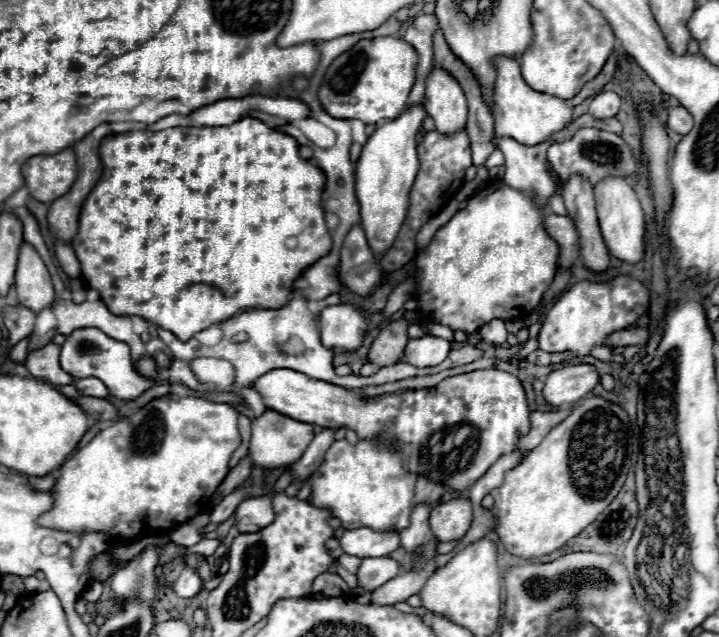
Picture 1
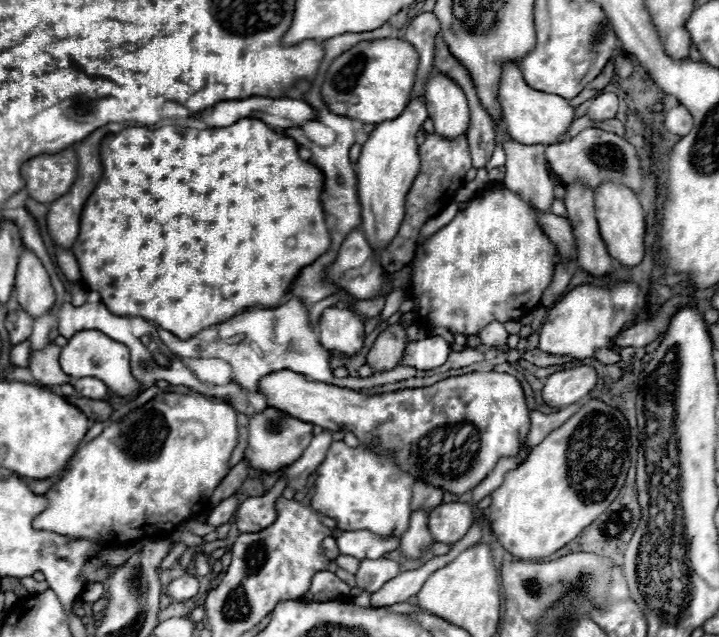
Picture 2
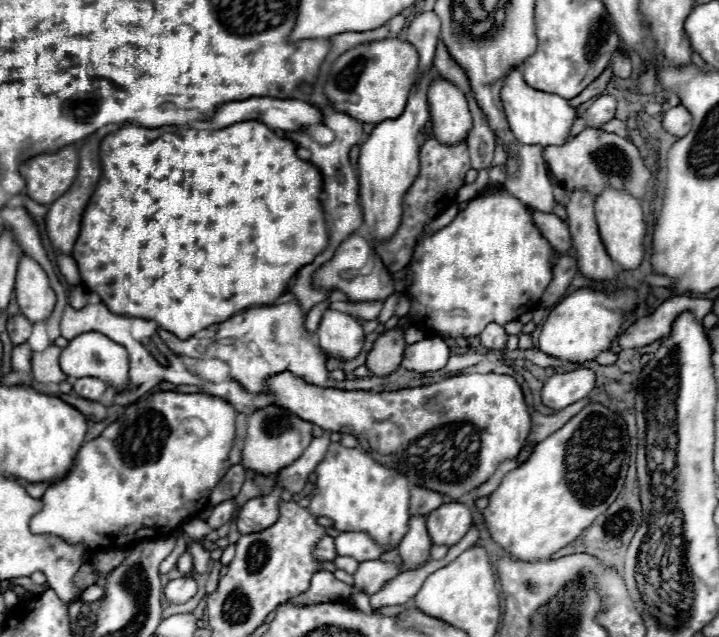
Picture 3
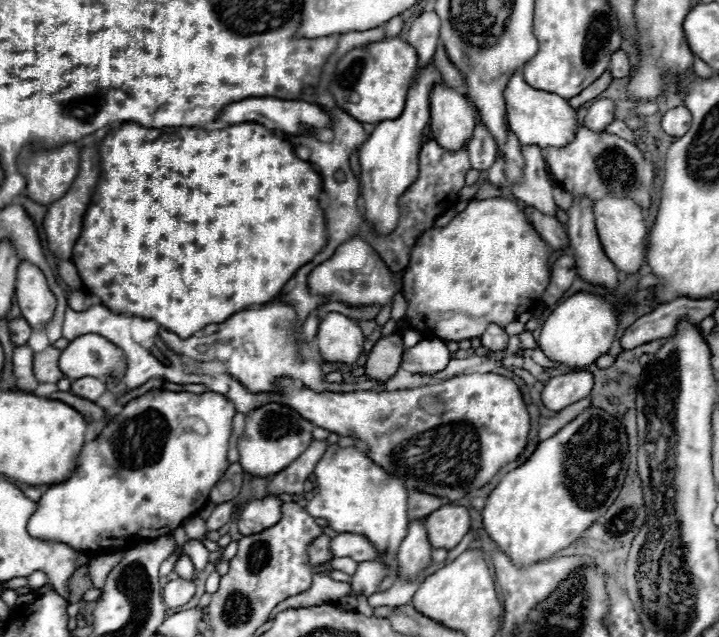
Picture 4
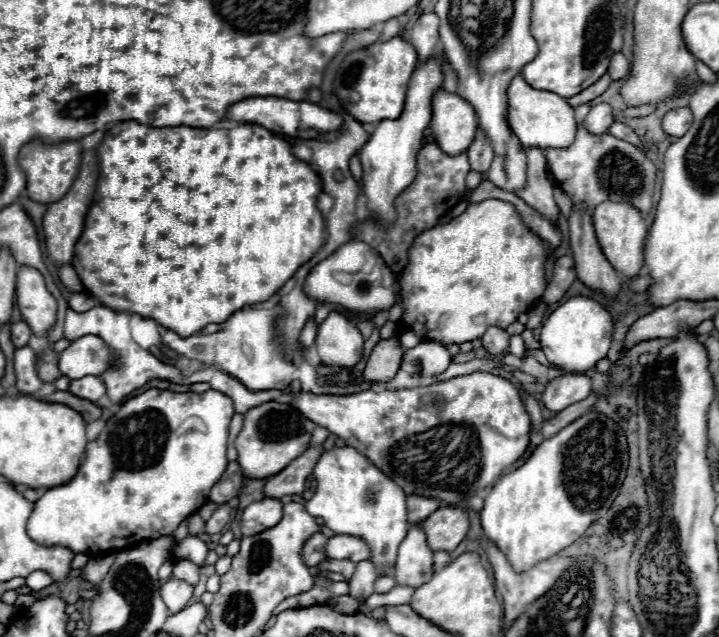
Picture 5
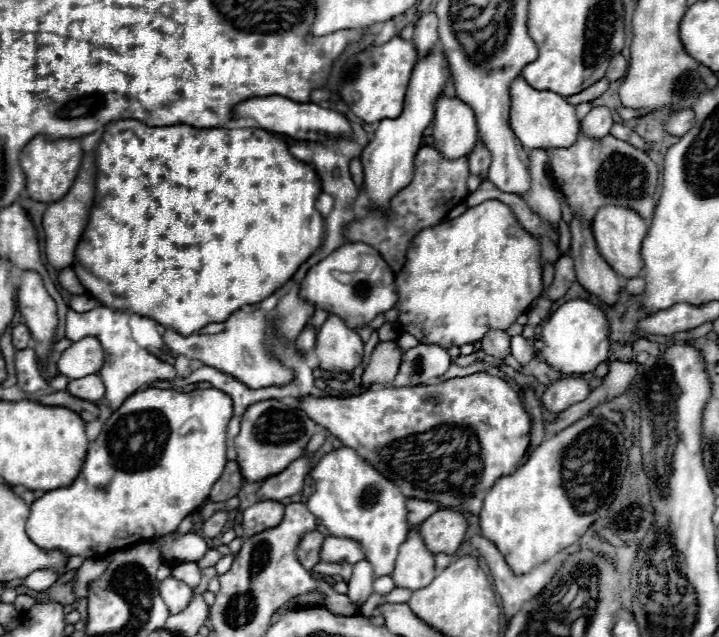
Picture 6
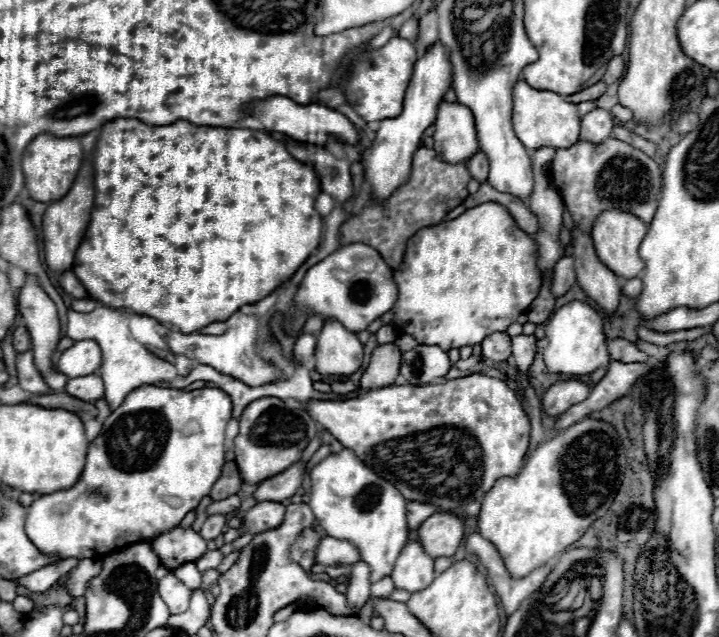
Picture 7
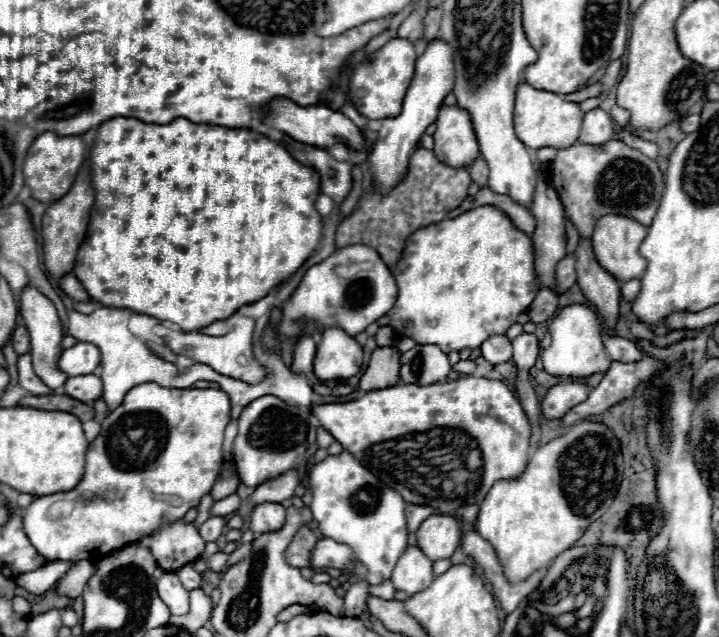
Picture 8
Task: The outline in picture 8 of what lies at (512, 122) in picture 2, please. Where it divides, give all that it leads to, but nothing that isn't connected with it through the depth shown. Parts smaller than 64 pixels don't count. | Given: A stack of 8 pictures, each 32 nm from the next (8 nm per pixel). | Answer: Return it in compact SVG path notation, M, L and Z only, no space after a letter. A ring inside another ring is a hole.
M520 82L516 88L516 106L514 106L514 130L516 136L528 148L566 148L578 142L580 126L582 126L582 110L576 102L566 102L562 96L546 90L536 90L526 82Z

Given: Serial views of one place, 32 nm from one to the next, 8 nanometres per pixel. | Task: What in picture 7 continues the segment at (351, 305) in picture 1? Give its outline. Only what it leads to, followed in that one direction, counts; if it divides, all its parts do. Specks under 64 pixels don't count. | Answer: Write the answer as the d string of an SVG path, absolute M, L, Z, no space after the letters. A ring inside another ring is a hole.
M336 320L326 322L316 342L316 370L322 376L350 376L360 364L362 344L358 336Z

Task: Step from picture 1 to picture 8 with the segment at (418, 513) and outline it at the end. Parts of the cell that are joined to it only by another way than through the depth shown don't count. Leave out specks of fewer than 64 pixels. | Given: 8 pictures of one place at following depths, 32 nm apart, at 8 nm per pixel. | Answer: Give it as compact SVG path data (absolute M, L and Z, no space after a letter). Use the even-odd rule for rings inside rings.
M410 544L400 556L400 560L396 562L396 568L390 580L394 582L396 590L412 596L418 590L424 590L426 586L430 586L430 582L434 580L432 564L434 562L416 544Z

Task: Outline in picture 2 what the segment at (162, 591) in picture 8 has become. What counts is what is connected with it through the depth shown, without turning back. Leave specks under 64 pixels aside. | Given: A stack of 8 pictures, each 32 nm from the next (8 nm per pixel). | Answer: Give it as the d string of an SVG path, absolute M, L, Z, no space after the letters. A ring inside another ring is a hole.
M184 572L178 580L170 582L168 586L168 594L174 596L176 600L190 600L198 594L198 578L192 572Z

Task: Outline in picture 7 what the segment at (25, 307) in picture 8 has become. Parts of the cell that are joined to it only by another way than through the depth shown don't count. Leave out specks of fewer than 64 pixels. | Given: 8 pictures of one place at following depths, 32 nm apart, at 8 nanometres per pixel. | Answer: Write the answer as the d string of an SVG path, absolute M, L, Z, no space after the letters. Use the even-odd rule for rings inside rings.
M26 274L26 280L24 280L24 286L20 288L20 294L18 294L18 310L26 322L26 328L30 330L30 336L32 336L32 352L34 352L34 364L38 368L38 372L44 376L46 384L60 392L64 390L68 378L64 374L60 374L58 370L54 370L54 352L56 352L56 344L60 340L60 322L58 322L58 314L56 314L56 304L50 300L50 296L42 290L40 282L36 276L32 274Z

